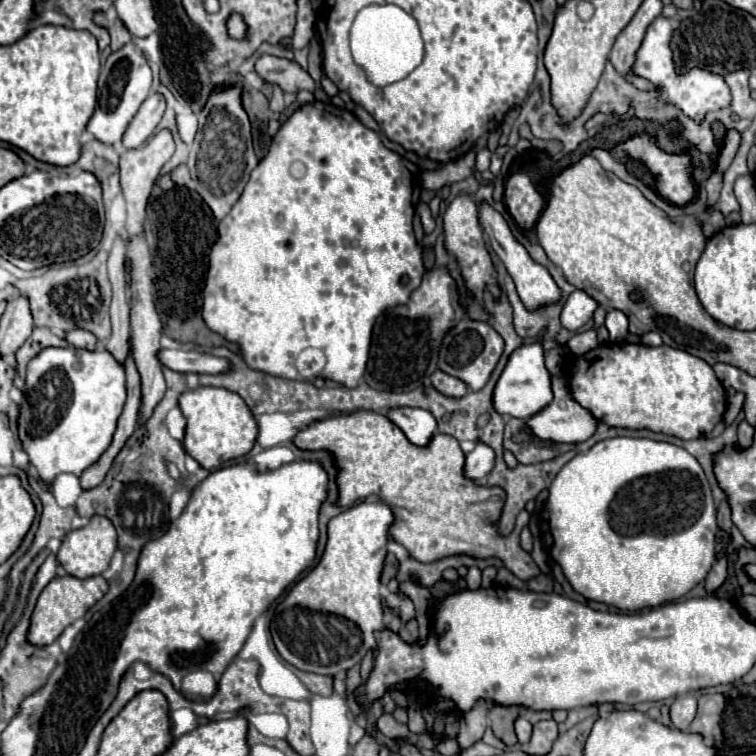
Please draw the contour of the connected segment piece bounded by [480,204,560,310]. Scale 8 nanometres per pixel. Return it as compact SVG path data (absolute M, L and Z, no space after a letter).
M484 204L484 206L480 206L480 222L482 222L482 228L484 228L486 236L488 236L488 242L490 242L492 250L498 254L500 262L506 266L508 274L512 276L512 280L514 280L514 284L518 288L518 294L520 294L522 302L526 304L526 308L534 310L534 308L538 308L542 304L550 304L550 302L560 300L560 288L556 286L556 282L552 280L548 270L544 266L540 266L538 262L534 262L528 256L526 248L516 242L516 238L512 236L512 232L510 232L506 220L502 218L502 214L498 214L490 204Z

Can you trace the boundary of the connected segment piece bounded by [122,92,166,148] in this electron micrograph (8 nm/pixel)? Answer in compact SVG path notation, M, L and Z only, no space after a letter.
M152 92L146 102L140 106L138 114L134 116L134 120L130 122L128 130L124 132L122 144L126 148L138 148L146 142L146 138L156 130L158 122L162 120L162 114L166 110L166 100L162 94Z

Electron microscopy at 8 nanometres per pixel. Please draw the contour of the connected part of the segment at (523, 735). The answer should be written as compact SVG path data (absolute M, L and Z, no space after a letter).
M520 706L520 714L518 714L518 718L514 720L514 732L516 732L520 744L526 744L526 742L530 740L530 734L532 734L532 724L524 718L526 712L528 712L528 708Z

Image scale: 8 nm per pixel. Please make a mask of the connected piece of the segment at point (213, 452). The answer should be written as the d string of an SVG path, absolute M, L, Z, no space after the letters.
M200 386L196 390L186 390L180 396L180 410L186 416L186 450L198 460L206 470L218 468L222 462L244 456L252 450L258 434L256 420L246 406L246 402L226 388Z

